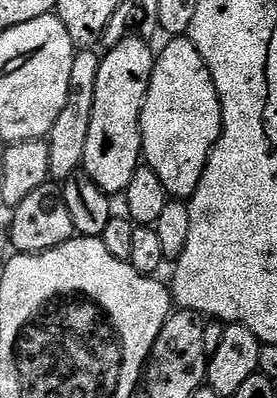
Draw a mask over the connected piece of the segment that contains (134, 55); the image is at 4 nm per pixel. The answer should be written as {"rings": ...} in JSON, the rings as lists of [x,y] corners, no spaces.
{"rings":[[[131,33],[125,39],[107,50],[101,56],[99,73],[96,75],[95,100],[92,106],[91,125],[88,130],[87,144],[81,166],[84,173],[103,193],[111,197],[121,196],[128,189],[128,181],[132,181],[132,173],[140,166],[142,159],[142,102],[148,93],[148,85],[154,72],[155,48],[150,48],[147,40]]]}

